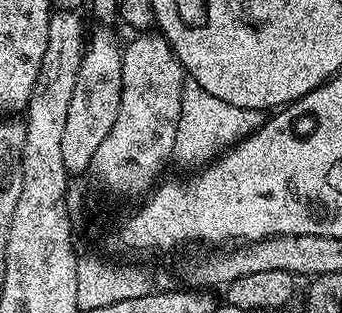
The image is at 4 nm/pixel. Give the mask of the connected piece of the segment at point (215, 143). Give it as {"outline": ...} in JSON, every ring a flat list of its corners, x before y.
{"outline":[[187,79,182,88,182,102,180,103,180,123,176,127,176,147,174,148,173,160,179,161,182,165,198,165,194,167,202,167,214,160,215,157,221,157,223,153,232,145,237,145,250,133,256,133,264,120,264,113,261,109,249,109,248,107,232,107,232,103,224,103,224,99,216,99,216,95,208,95,208,91,204,91,204,87,200,87,200,83]]}

